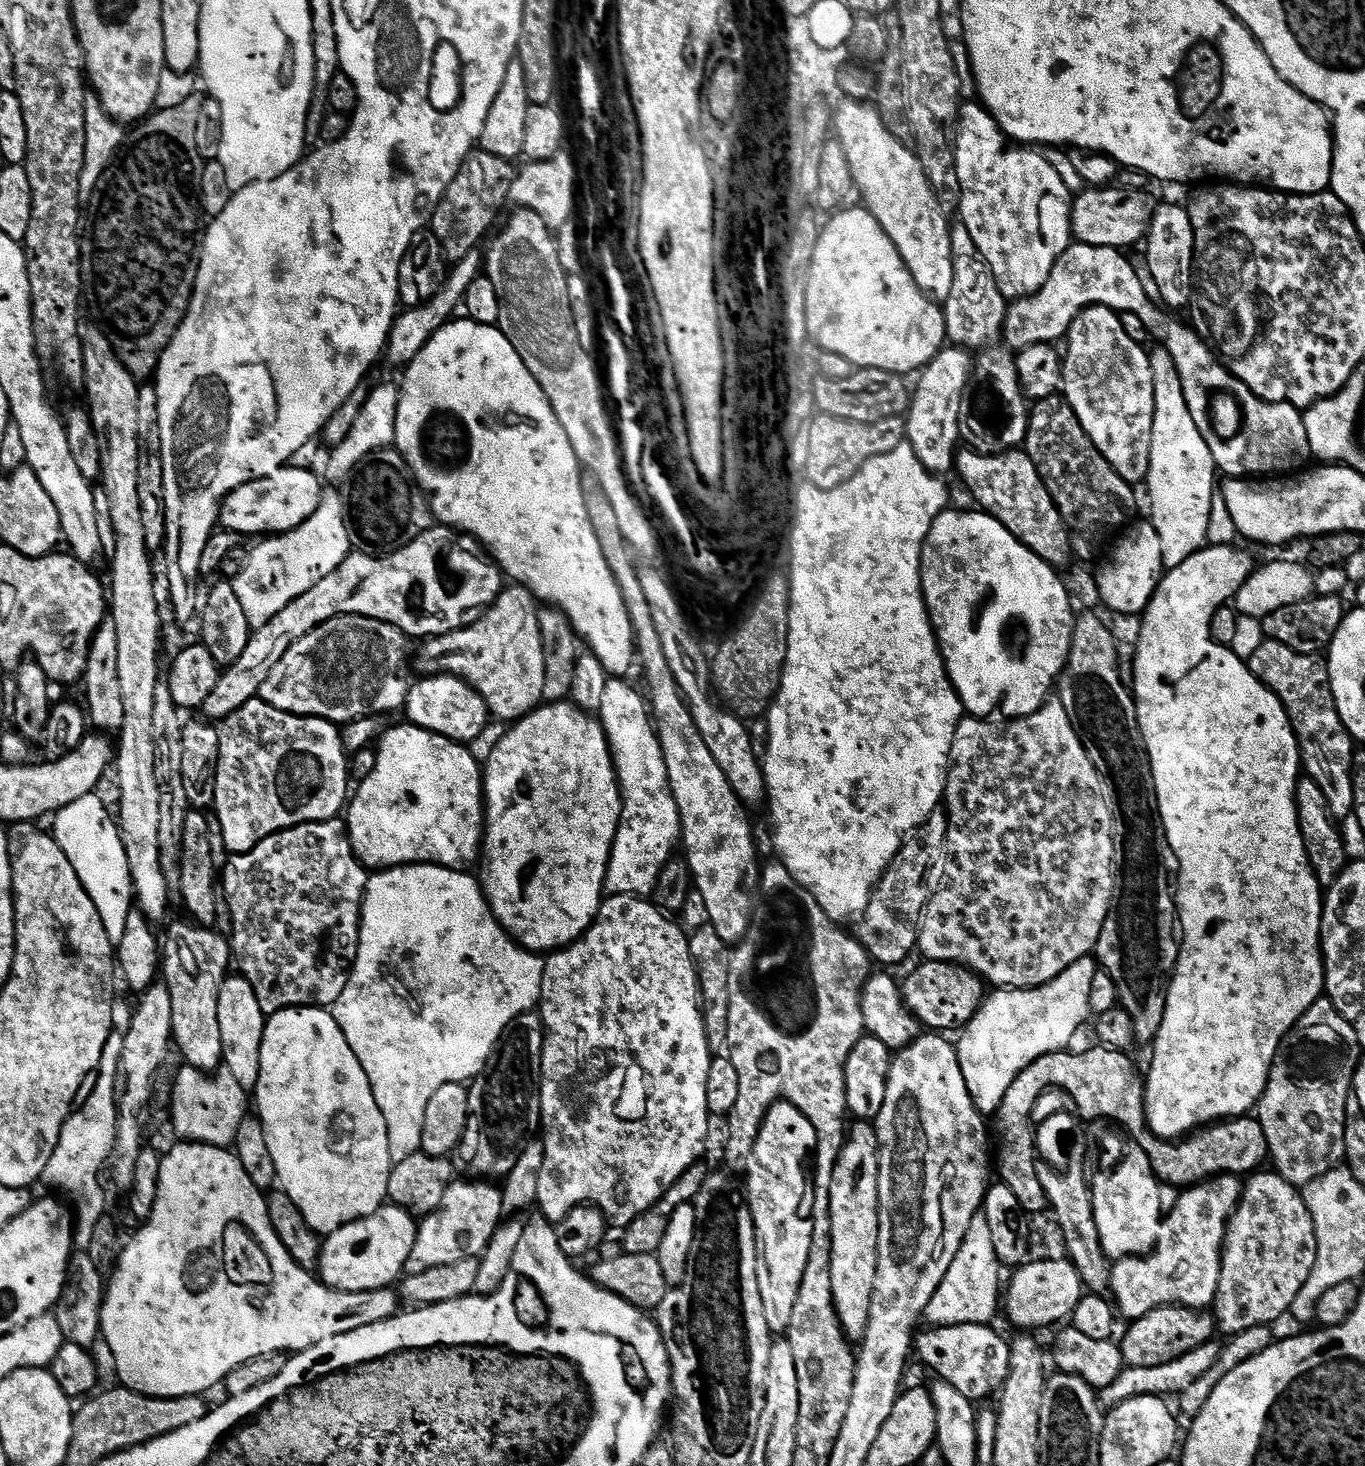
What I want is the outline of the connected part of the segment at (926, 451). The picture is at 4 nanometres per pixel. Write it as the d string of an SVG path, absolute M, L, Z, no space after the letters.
M945 346L919 373L906 413L906 442L918 454L918 462L933 474L951 473L961 447L960 411L964 388L972 374L973 357L963 348Z

